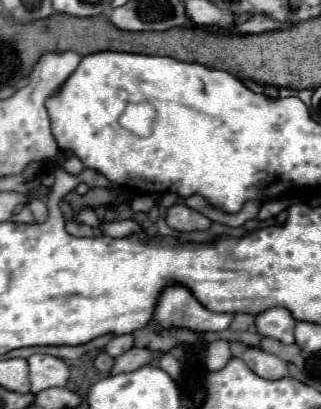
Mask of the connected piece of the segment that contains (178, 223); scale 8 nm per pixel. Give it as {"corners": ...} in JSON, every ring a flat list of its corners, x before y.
{"corners":[[176,203,168,209,166,223,176,231,198,231,198,229,208,229,210,227,208,217,204,217,202,213,186,207,184,203]]}

